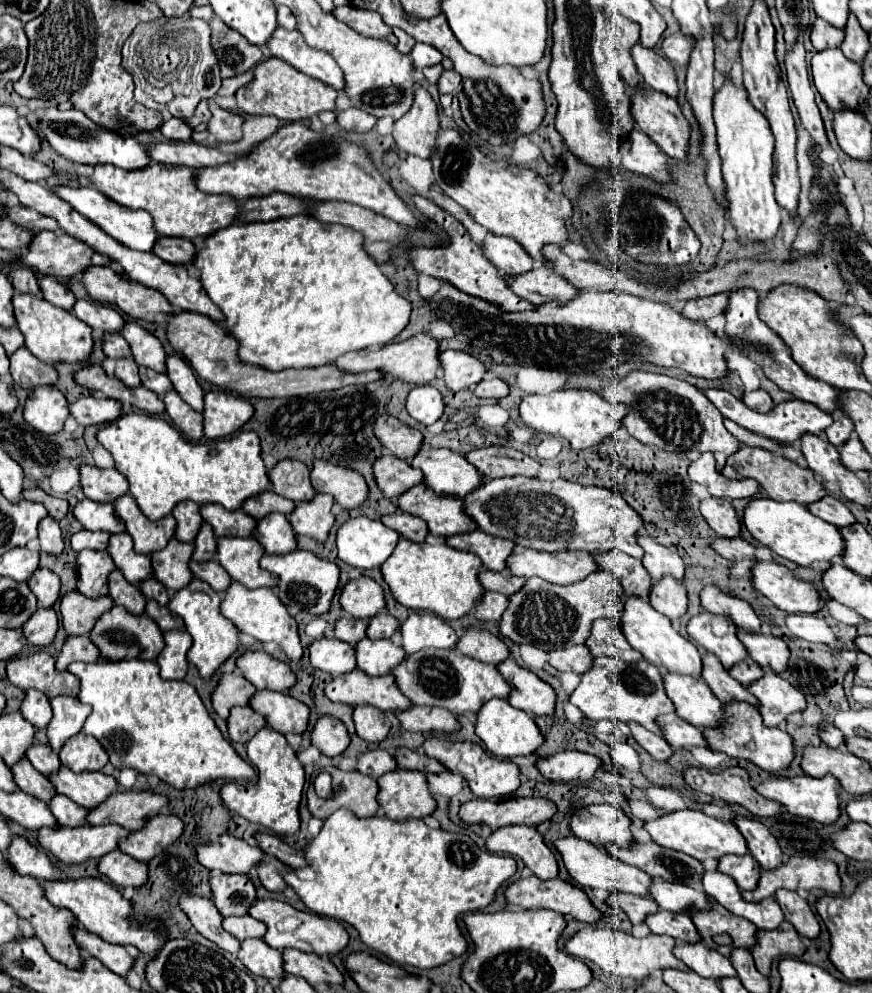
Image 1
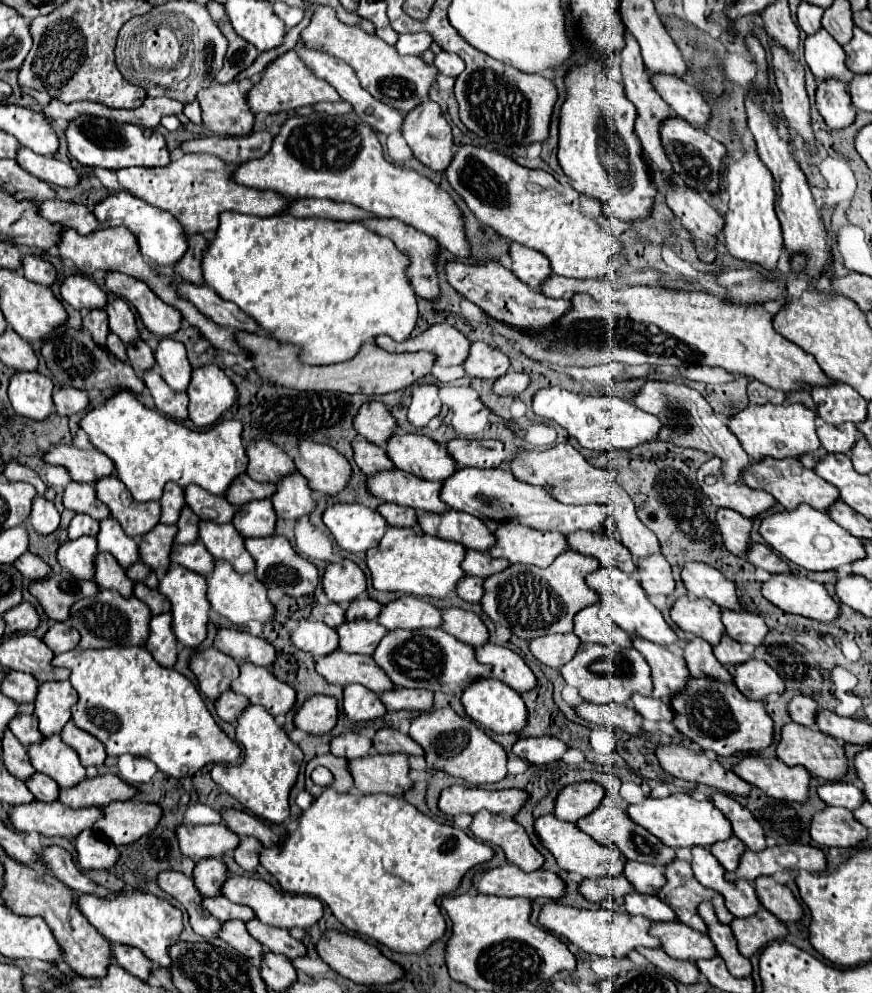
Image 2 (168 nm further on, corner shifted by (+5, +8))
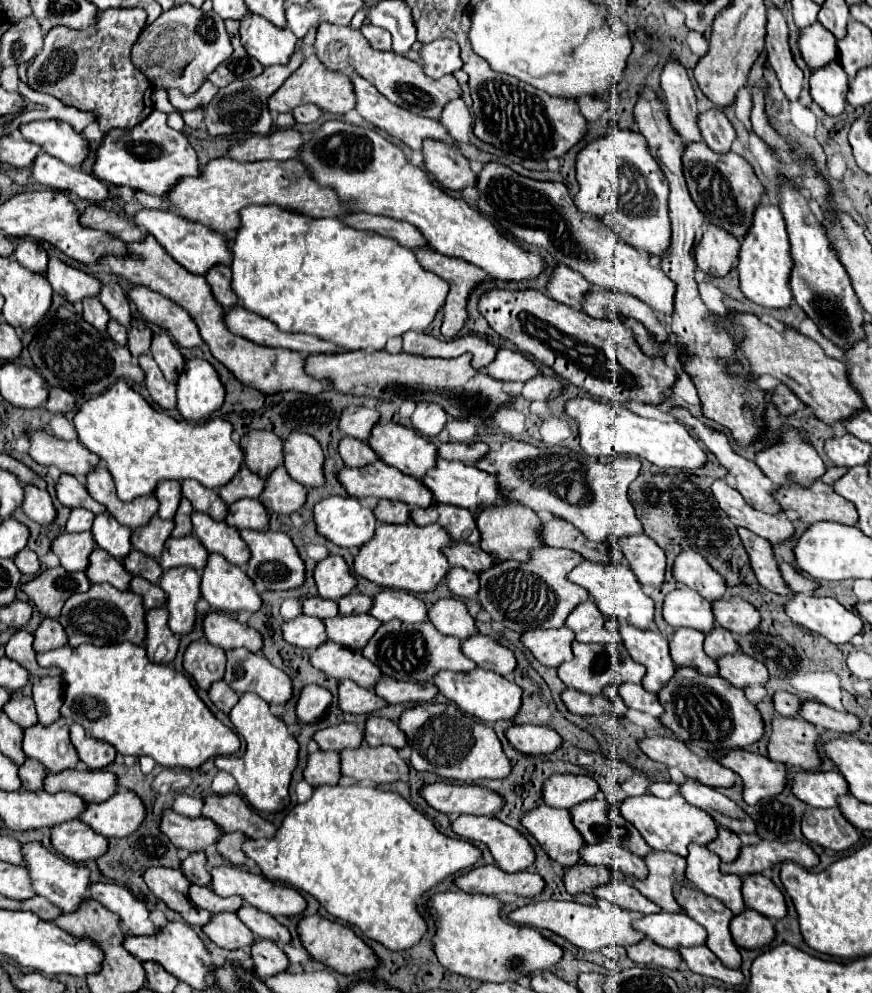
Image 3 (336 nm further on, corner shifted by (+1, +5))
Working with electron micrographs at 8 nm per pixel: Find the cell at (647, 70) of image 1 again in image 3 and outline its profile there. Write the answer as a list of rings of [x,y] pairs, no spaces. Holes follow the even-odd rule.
[[[711,108],[705,114],[699,114],[699,128],[701,128],[703,140],[713,152],[723,154],[731,150],[731,144],[737,134],[721,110]]]

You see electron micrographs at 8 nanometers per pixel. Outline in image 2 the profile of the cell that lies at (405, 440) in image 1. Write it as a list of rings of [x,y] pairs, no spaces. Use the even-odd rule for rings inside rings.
[[[373,401],[373,403],[365,403],[355,415],[355,429],[367,441],[385,447],[389,437],[393,437],[397,429],[397,419],[383,403]]]

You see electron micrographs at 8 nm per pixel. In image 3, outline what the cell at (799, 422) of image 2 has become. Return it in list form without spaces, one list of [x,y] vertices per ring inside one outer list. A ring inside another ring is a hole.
[[[785,426],[785,434],[779,444],[757,454],[757,466],[777,486],[795,482],[809,488],[825,474],[825,464],[813,444],[803,440],[801,434],[789,426]]]

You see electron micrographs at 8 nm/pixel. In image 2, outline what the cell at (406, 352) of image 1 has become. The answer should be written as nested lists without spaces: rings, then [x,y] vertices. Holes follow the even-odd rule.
[[[437,323],[419,333],[417,337],[409,337],[409,341],[393,341],[387,335],[375,337],[375,345],[385,351],[401,353],[401,351],[429,351],[435,353],[435,365],[449,367],[461,365],[469,351],[469,341],[449,323]]]

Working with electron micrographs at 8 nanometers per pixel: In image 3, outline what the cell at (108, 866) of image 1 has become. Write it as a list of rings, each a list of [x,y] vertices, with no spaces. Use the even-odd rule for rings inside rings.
[[[67,820],[51,830],[51,846],[73,862],[97,860],[107,850],[107,838],[91,832],[87,824],[79,820]]]

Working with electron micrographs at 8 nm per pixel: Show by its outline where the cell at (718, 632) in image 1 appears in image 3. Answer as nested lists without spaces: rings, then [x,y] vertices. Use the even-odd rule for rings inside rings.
[[[675,588],[663,600],[663,618],[673,628],[695,628],[709,634],[715,628],[713,610],[709,600],[699,596],[691,588]]]

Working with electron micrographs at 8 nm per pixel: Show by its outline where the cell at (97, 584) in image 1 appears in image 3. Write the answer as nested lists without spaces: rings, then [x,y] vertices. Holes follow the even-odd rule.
[[[89,530],[79,534],[63,532],[51,542],[51,550],[59,556],[59,562],[67,572],[85,570],[93,548],[95,548],[95,540]]]

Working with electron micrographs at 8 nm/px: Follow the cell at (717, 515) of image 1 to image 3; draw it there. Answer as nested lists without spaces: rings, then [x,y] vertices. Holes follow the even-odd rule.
[[[739,528],[739,536],[749,552],[749,558],[751,558],[751,568],[759,580],[759,584],[775,594],[781,594],[781,596],[791,596],[793,592],[787,588],[781,572],[779,572],[779,562],[775,560],[775,554],[773,554],[773,548],[767,540],[759,538],[757,534],[751,534],[749,530],[745,528]]]

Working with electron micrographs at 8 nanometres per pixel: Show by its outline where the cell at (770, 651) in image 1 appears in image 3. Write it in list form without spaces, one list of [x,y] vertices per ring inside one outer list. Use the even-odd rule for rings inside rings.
[[[723,596],[715,600],[711,606],[713,606],[715,622],[727,628],[729,632],[745,636],[759,626],[761,620],[759,612],[739,596]]]

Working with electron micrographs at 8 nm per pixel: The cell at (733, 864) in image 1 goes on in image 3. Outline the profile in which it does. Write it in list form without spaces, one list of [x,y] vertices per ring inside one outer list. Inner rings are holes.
[[[717,826],[717,838],[713,842],[707,844],[707,848],[711,852],[715,852],[723,862],[733,862],[741,850],[741,840],[735,832],[723,828],[723,826]]]

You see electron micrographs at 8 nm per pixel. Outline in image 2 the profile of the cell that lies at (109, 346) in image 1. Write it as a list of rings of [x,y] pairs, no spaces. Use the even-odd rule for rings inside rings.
[[[103,309],[87,311],[83,315],[83,327],[91,333],[91,337],[97,345],[105,347],[107,333],[111,333],[111,329],[109,329],[109,321],[107,321],[107,313],[103,313]]]

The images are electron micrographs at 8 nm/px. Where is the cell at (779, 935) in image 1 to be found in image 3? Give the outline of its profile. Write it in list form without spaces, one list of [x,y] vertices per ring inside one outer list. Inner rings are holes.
[[[743,910],[731,920],[731,936],[739,948],[761,948],[775,938],[773,922],[755,910]]]

